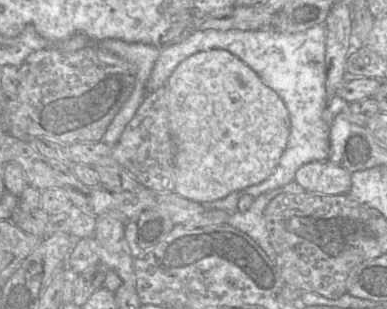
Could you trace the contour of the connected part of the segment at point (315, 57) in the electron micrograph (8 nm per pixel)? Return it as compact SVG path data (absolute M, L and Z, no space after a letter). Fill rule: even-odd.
M319 24L297 33L282 33L274 29L200 30L179 43L160 49L160 55L146 83L147 93L163 87L175 68L191 55L206 50L222 49L249 66L267 87L278 94L289 112L290 134L274 172L263 182L243 191L234 191L222 199L201 203L206 210L223 210L231 215L237 211L238 200L243 194L256 198L264 192L294 181L297 170L304 164L328 160L331 122L323 117L323 112L328 106L325 90L325 42L325 25Z

